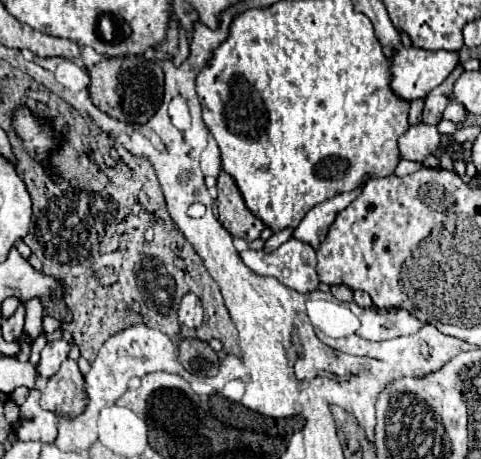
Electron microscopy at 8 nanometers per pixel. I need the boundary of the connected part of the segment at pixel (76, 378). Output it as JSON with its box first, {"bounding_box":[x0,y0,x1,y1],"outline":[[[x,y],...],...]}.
{"bounding_box":[41,358,83,416],"outline":[[[67,358],[59,372],[49,378],[41,394],[41,406],[59,416],[75,416],[83,410],[83,374],[75,360]]]}

